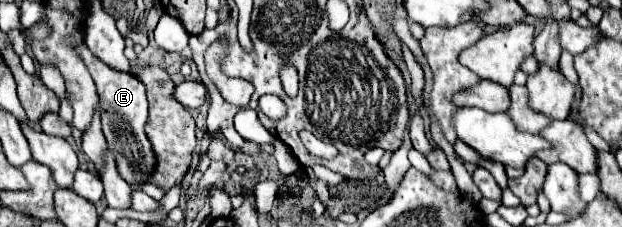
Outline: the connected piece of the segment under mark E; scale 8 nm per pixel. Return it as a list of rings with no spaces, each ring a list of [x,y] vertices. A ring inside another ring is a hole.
[[[67,38],[65,42],[73,46],[81,58],[85,58],[85,66],[97,86],[101,126],[103,126],[107,146],[111,148],[111,152],[115,152],[115,164],[119,176],[131,186],[145,184],[151,178],[151,172],[155,170],[155,152],[151,152],[151,142],[147,140],[145,134],[149,112],[147,112],[147,96],[145,96],[143,82],[139,82],[129,72],[117,72],[109,68],[107,64],[97,60],[85,44],[75,44],[71,38]]]

